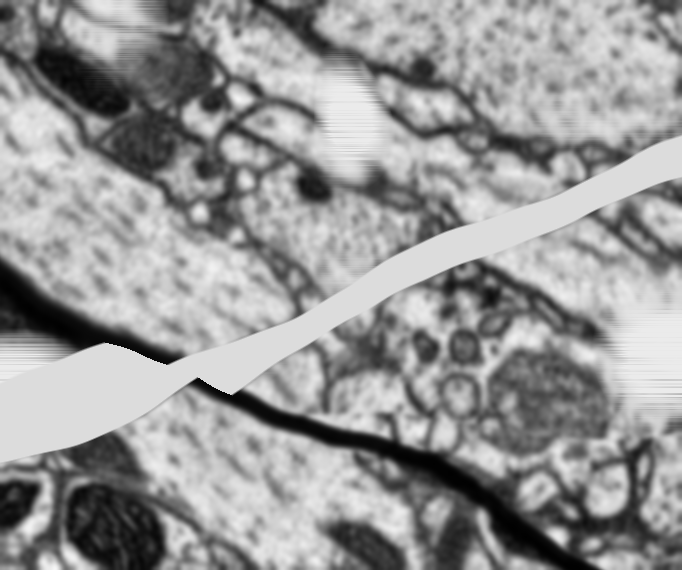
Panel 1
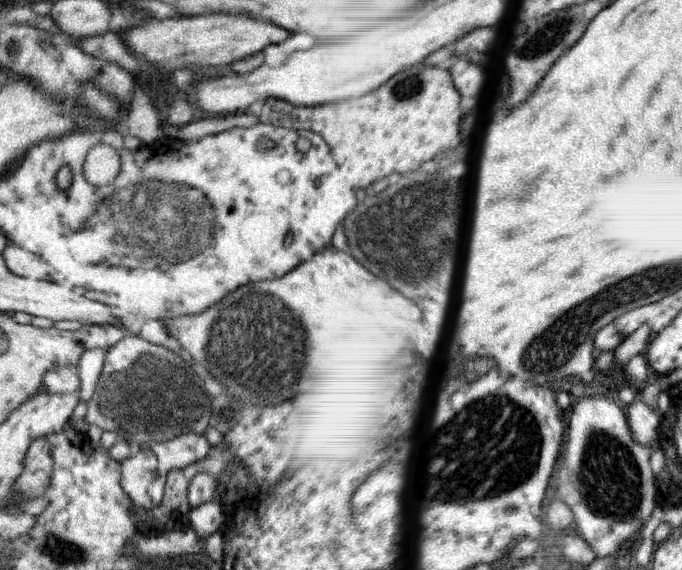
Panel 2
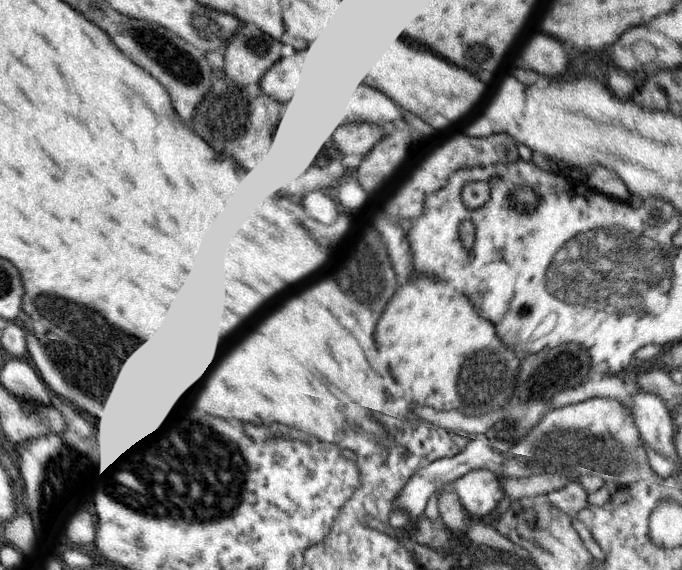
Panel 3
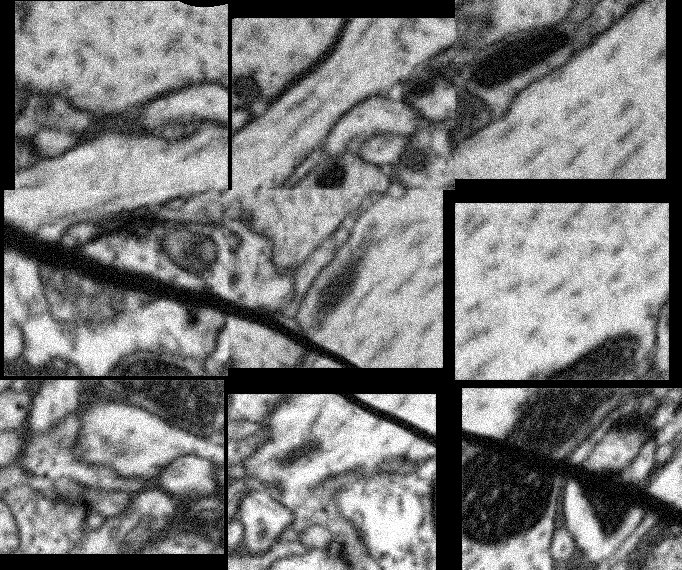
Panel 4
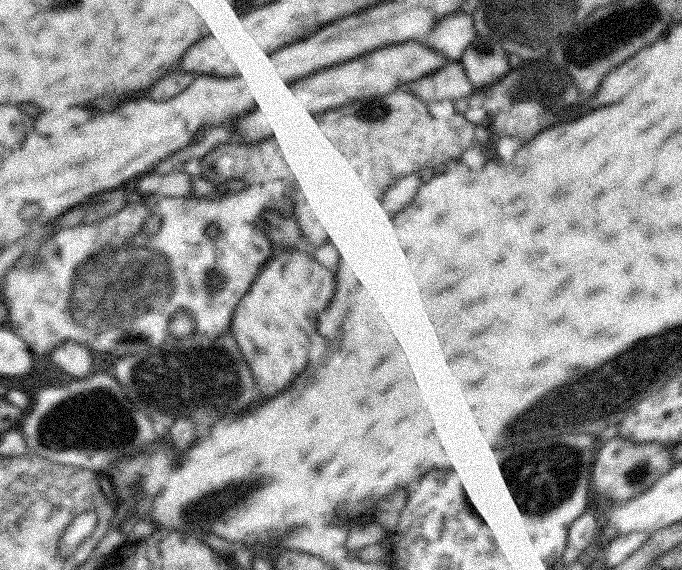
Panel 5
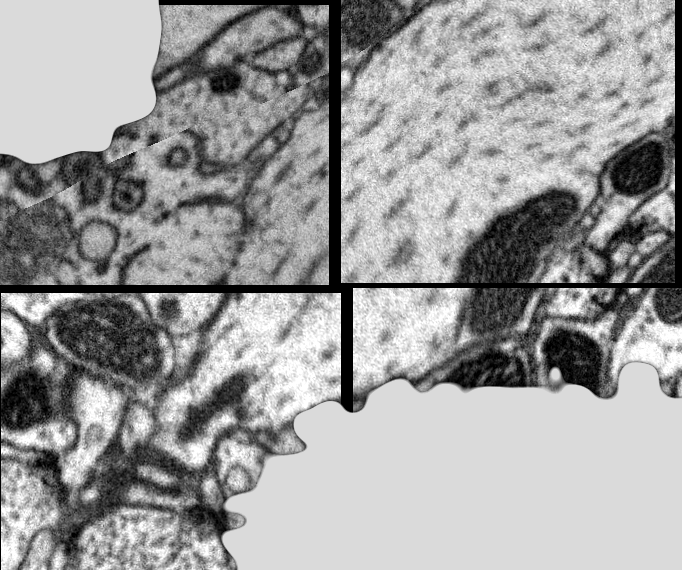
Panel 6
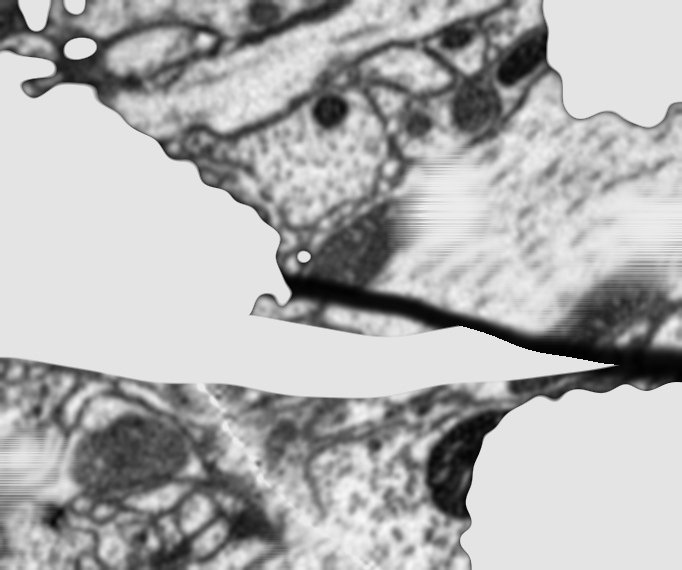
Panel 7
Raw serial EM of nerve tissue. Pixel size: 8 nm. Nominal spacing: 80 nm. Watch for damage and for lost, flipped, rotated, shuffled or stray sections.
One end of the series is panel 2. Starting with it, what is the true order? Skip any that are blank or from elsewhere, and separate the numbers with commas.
2, 7, 3, 4, 6, 1, 5

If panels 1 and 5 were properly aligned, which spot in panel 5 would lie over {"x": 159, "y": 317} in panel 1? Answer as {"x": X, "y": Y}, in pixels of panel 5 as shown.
{"x": 510, "y": 258}

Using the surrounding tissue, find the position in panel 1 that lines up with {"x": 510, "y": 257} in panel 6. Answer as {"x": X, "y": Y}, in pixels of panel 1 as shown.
{"x": 17, "y": 327}

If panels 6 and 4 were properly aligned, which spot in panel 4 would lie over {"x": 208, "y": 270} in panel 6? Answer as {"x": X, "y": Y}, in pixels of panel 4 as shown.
{"x": 275, "y": 347}

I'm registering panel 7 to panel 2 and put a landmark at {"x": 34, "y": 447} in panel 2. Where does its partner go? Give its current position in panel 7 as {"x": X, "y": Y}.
{"x": 7, "y": 530}

